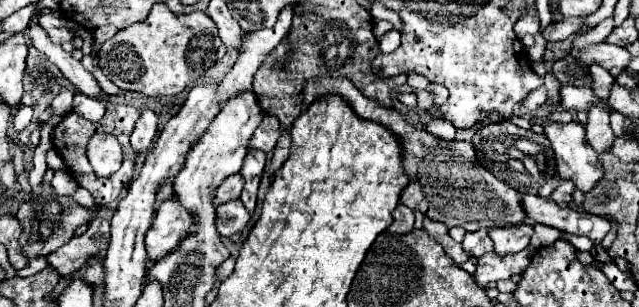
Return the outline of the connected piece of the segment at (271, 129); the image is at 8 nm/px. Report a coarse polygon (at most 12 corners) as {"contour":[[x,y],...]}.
{"contour":[[263,117],[249,147],[269,153],[281,131],[279,121]]}

